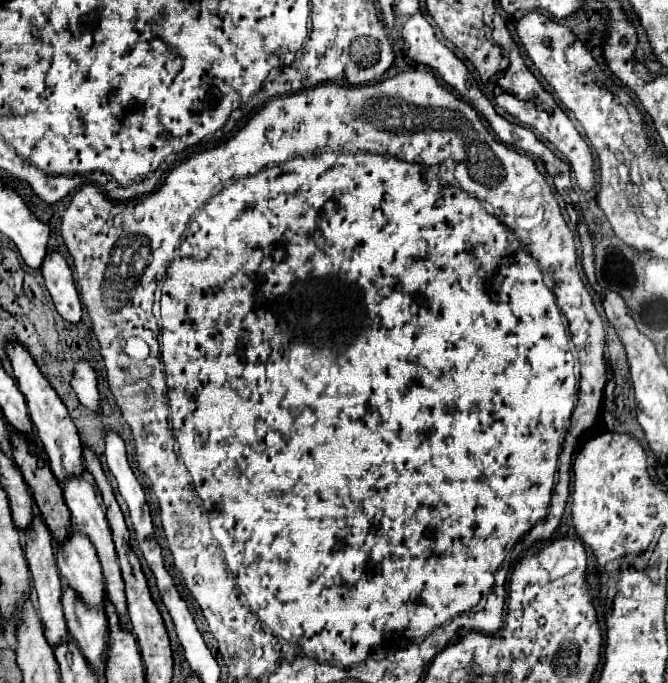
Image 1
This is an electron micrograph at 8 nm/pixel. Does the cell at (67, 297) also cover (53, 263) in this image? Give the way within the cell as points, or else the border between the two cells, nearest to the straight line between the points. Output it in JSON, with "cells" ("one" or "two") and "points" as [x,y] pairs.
{"cells":"one","points":[[61,280]]}

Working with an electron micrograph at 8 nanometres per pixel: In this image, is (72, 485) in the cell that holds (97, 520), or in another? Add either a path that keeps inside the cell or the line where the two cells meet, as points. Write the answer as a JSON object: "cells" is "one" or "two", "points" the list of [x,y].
{"cells":"one","points":[[88,502]]}

